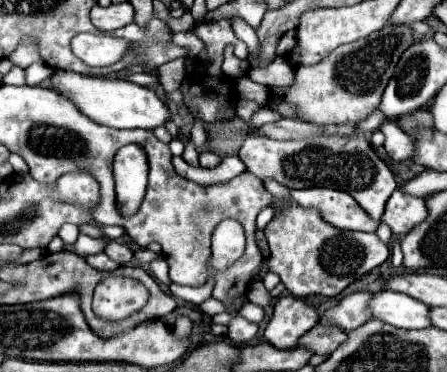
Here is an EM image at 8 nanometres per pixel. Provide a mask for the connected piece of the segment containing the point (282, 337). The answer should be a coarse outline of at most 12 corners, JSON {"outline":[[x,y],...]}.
{"outline":[[291,294],[279,296],[265,340],[295,348],[319,320],[317,310]]}

